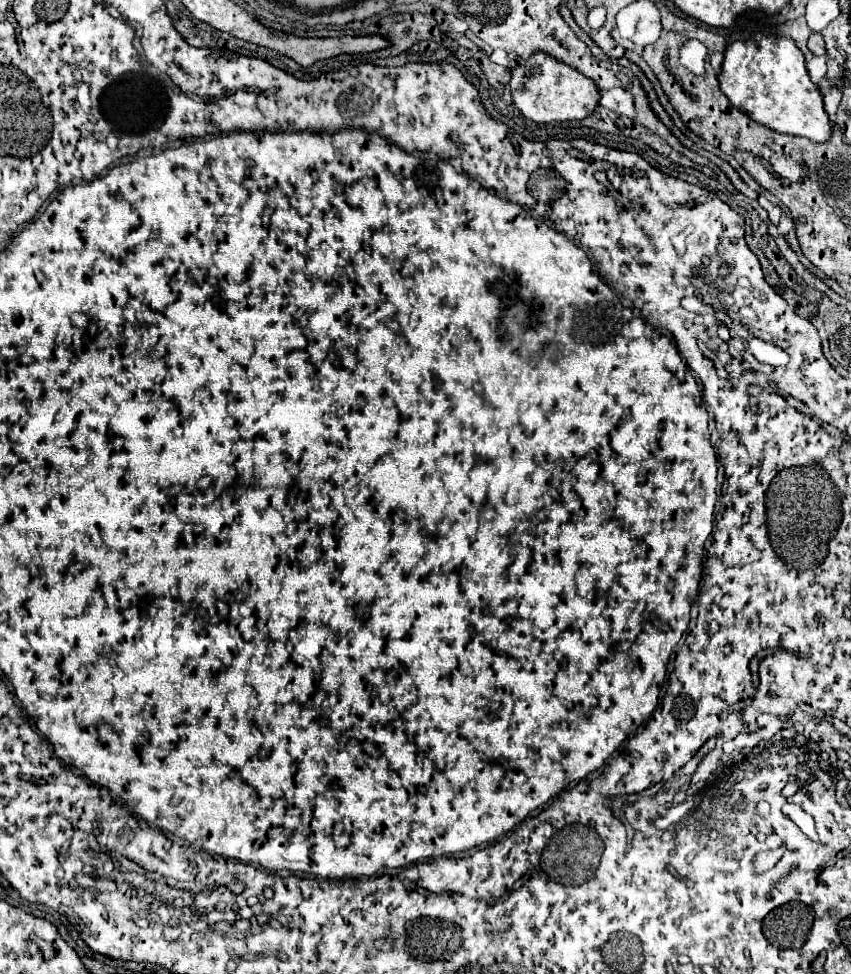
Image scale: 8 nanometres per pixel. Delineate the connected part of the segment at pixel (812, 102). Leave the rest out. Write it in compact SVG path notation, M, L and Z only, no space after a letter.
M755 32L749 40L733 42L725 48L725 60L721 64L721 72L717 74L719 86L723 94L729 98L729 102L755 122L781 132L781 134L793 134L803 136L813 142L825 142L831 136L831 122L827 112L823 110L823 96L817 90L817 86L811 82L803 52L797 48L797 44L787 36L765 36L761 32Z

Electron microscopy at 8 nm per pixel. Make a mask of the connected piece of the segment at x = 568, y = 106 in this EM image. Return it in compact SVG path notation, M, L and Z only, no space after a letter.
M543 52L531 56L527 62L513 68L513 78L509 84L511 84L515 106L523 112L523 116L539 124L563 122L563 120L583 120L595 110L599 102L599 90L593 80L585 78L571 66Z

